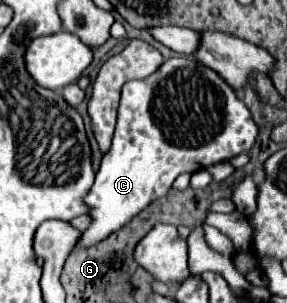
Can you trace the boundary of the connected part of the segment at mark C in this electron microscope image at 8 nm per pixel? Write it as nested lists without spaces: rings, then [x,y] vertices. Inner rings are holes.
[[[166,59],[150,77],[128,81],[122,87],[118,123],[112,145],[102,157],[96,181],[84,197],[92,207],[92,225],[78,245],[94,245],[126,225],[148,203],[168,193],[174,179],[250,151],[258,125],[234,89],[198,59]]]

